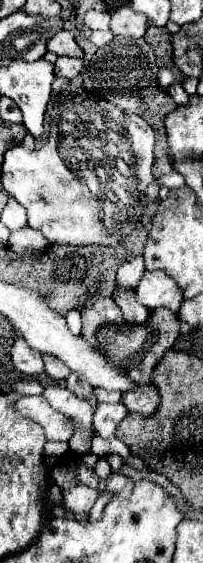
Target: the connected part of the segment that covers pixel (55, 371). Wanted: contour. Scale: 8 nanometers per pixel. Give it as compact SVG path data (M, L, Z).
M48 354L44 356L44 366L46 366L46 374L54 380L66 380L70 376L70 368L64 362L60 362Z

